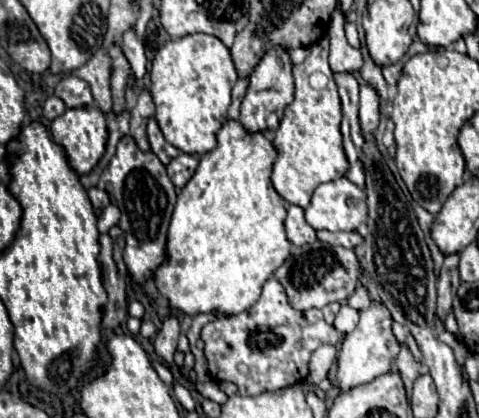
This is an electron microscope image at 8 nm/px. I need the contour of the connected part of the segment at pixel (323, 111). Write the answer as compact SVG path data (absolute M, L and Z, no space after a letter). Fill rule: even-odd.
M322 39L320 43L312 45L310 55L304 59L304 63L292 67L292 75L296 85L294 101L284 109L284 117L272 139L272 145L278 153L272 171L272 185L282 199L306 209L312 191L320 183L340 179L348 171L348 159L344 155L340 135L340 97L336 91L334 75L328 67L328 39ZM312 73L322 73L328 81L326 87L314 89L310 85Z

